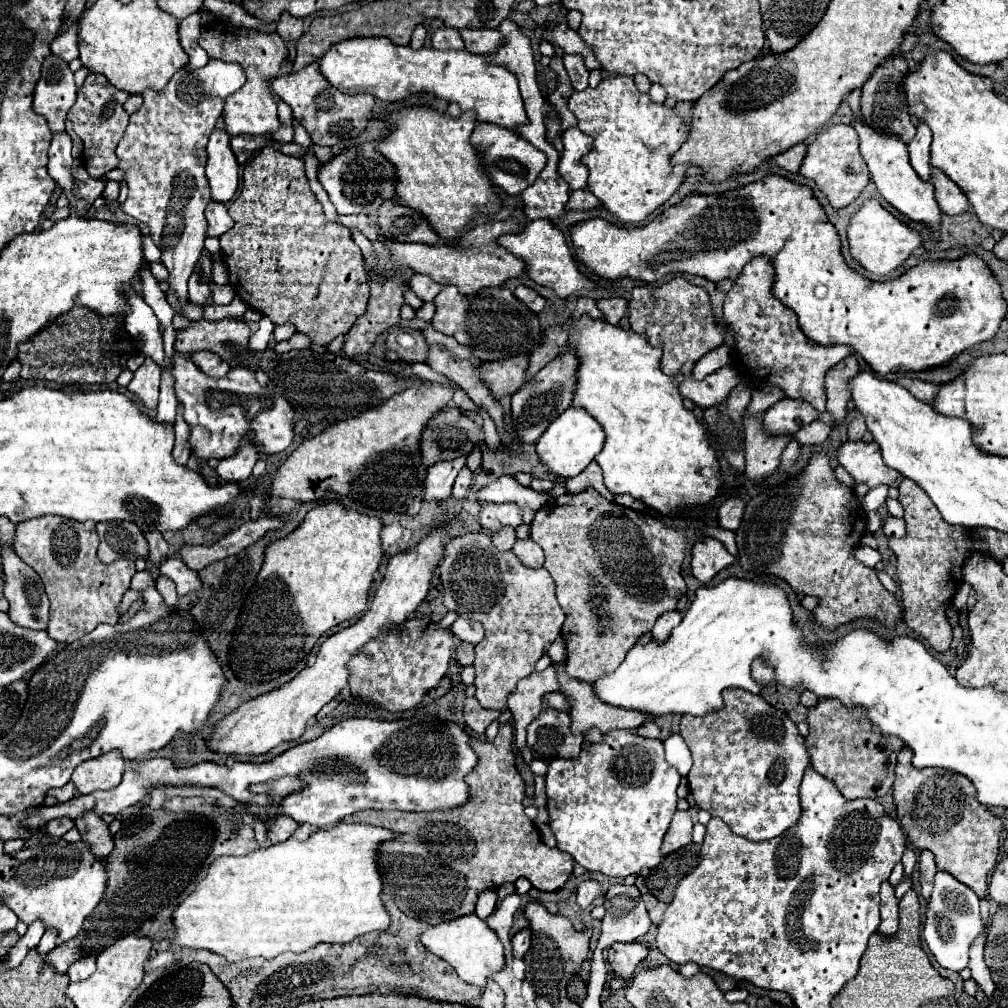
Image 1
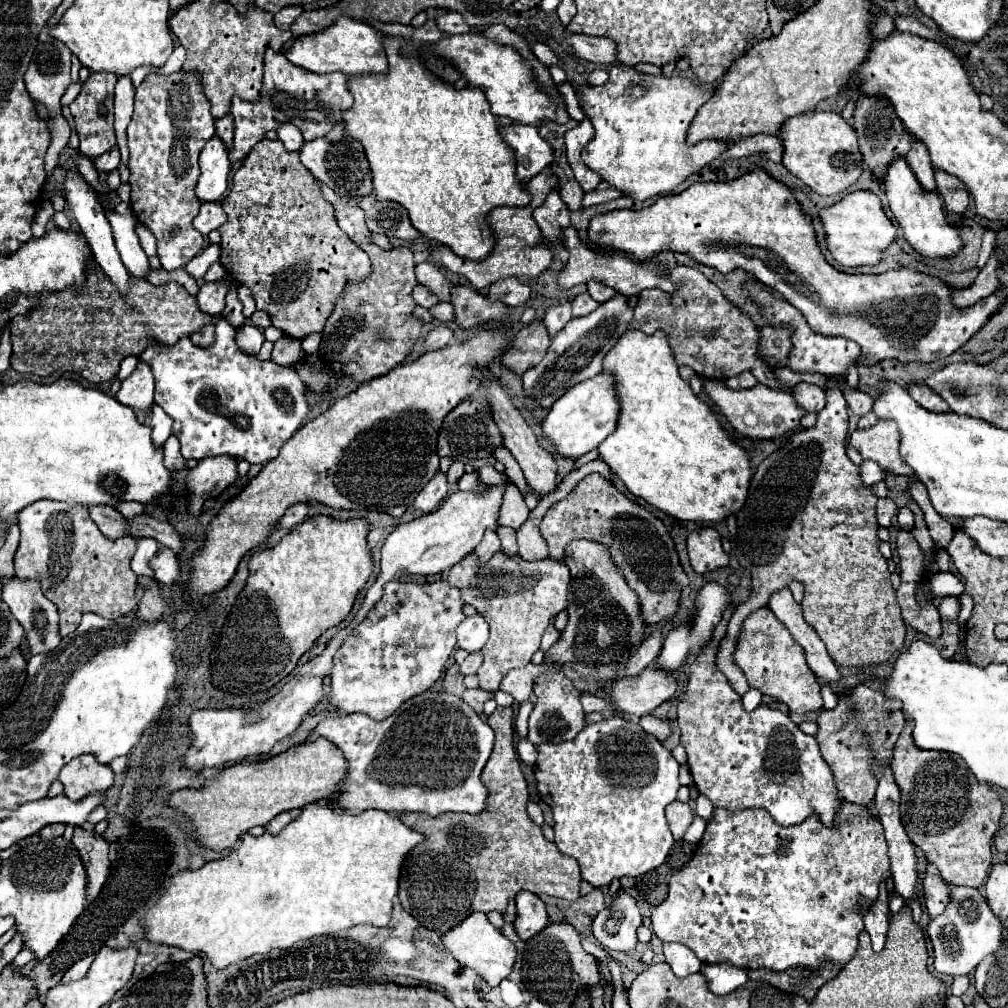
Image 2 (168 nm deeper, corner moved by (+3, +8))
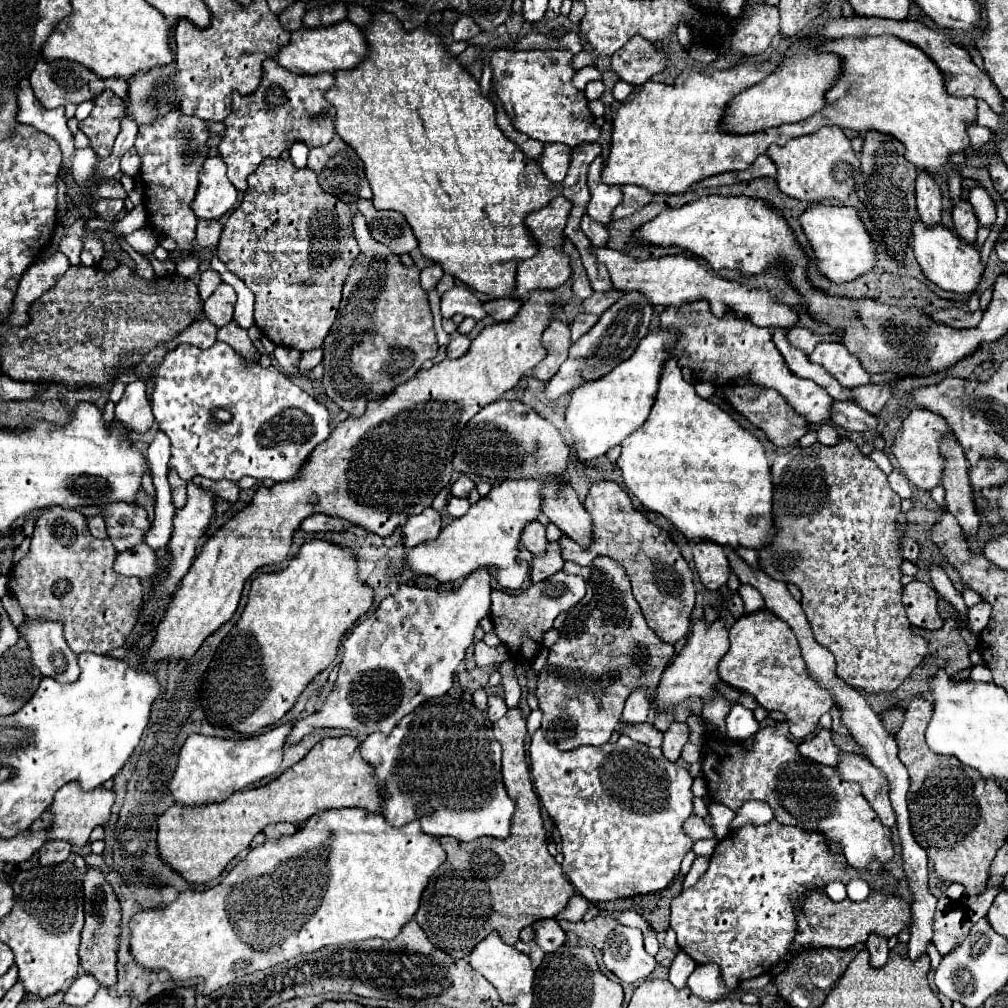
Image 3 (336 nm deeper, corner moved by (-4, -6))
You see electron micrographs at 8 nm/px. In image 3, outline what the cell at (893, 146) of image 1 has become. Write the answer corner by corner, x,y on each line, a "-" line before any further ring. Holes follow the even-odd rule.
917,218
913,222
913,232
911,232
911,242
913,242
913,252
915,258
923,270
923,274
935,282
943,290
951,292
973,292
981,280
983,274
983,264
979,252
971,244
963,244
955,234
951,234
949,228
943,224
927,226

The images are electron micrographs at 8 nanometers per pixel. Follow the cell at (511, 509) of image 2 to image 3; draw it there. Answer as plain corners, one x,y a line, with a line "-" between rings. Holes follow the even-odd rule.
535,520
535,522
529,522
525,528
523,528
523,534
521,534
521,544
533,552
533,554
541,554
547,546
547,538
545,538
545,526

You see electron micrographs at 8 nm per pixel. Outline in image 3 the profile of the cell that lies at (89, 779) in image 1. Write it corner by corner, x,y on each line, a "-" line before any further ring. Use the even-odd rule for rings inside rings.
69,782
67,786
59,788
53,804
49,806
55,820
51,824
51,840
67,840
71,844
77,846
85,846
89,842
89,834
95,826
103,826
109,816
111,816
111,808
115,804
115,792
107,790
107,788
95,788
95,790
79,790
79,782

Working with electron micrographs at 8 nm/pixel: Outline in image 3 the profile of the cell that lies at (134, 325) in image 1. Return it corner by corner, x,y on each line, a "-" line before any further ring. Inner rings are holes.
215,342
207,350
181,344
163,356
155,368
141,364
133,370
133,374
153,384
153,416
159,430
163,430
171,440
171,468
175,468
187,482
193,476
205,476
211,480
227,478
233,482
239,482
243,476
251,476
257,480
269,478
273,482
285,482
297,476
311,450
331,434
329,412
321,402
293,384
275,366
265,370
259,362
243,358
225,342
-
179,382
201,382
201,386
181,386

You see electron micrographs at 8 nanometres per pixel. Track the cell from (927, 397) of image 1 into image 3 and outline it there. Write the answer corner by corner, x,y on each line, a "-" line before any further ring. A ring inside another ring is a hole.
949,432
941,440
939,450
945,458
945,470
941,476
941,486
947,492
947,496
945,496
947,512
951,512
957,518
965,536
969,538
979,528
979,514
975,510
973,494
971,494
971,488
967,482
969,462
967,462
967,458
961,450
961,444
953,432

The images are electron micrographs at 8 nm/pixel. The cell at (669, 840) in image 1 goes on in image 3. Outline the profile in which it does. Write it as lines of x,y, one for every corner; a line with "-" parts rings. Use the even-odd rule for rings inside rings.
689,816
687,822
683,824
683,832
685,832
693,842
705,840
705,838
713,838
711,826
707,826
707,824
703,822
703,818
699,818
699,816

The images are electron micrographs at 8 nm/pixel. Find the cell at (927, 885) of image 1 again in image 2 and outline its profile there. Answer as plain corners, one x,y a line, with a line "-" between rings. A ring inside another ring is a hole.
928,864
926,878
924,878
926,912
930,914
930,918
936,918
936,916
940,916
946,910
948,902
950,902
950,888
948,888
948,884
940,876
938,868

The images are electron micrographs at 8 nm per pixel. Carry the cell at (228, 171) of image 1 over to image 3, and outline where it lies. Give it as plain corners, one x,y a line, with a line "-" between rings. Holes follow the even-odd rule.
211,156
205,160
199,174
199,190
191,204
197,218
217,220
237,202
237,188
227,178
223,158

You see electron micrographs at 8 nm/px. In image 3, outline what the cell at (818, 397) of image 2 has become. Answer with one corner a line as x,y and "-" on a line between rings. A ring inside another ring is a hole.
851,400
835,402
835,406
831,406
831,418
829,420
831,420
831,424
841,426
845,430
867,432
867,430
875,430
877,428
877,418
867,414
865,410
861,410

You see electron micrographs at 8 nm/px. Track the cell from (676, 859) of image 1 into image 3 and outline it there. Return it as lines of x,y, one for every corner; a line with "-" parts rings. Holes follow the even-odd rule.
679,874
667,888
633,898
633,910
641,914
655,932
665,932
669,928
669,906
671,900
683,890
683,878
685,876

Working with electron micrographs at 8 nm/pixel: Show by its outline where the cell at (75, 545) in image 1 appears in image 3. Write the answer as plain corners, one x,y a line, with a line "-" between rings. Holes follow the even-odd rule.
59,506
47,508
39,520
35,522
35,532
31,538
29,552
13,566
9,576
9,592
17,596
27,618
49,618
61,622
65,626
65,640
69,648
79,652
95,652
107,654
115,648
121,648
129,634
133,632
139,610
143,602
143,586
139,578
127,578
115,574
113,562
117,558
117,550
111,540
93,538
87,526
87,518
79,510
65,510

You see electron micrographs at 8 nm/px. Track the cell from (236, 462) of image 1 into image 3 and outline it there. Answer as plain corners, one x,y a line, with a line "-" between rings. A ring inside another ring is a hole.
193,482
187,484
187,504
175,514
175,528
173,528
173,536
171,536
171,542
169,542
169,552
173,556
171,564
169,564
169,574
165,578
159,580
159,586
155,588
155,594
157,596
167,596
167,594
173,594
177,584
181,582
181,578
187,574
189,566
193,564
193,558
195,558
195,550
197,550
197,542
199,538
205,534
211,518
213,518
213,510
215,510
215,500
217,496
211,492
211,490
203,490
199,486
195,486

